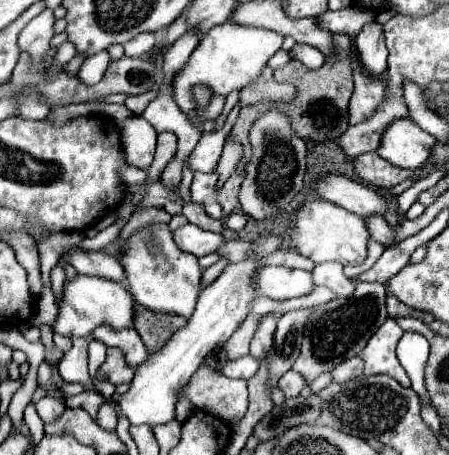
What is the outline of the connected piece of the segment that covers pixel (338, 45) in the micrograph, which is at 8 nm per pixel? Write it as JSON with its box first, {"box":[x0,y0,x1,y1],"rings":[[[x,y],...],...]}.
{"box":[275,34,353,142],"rings":[[[333,34],[332,41],[335,62],[327,62],[319,70],[309,70],[301,62],[289,60],[289,64],[275,70],[277,82],[291,82],[297,86],[297,98],[291,104],[279,104],[279,108],[289,116],[293,132],[303,140],[327,142],[349,128],[347,106],[353,94],[353,68],[349,60],[352,39],[347,34]]]}

